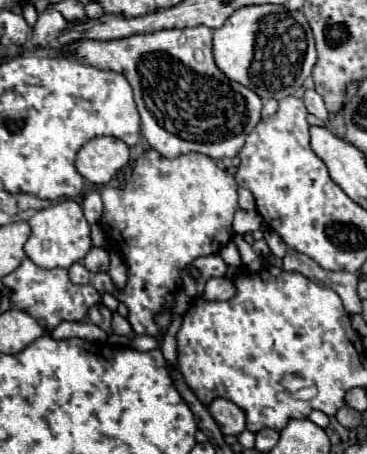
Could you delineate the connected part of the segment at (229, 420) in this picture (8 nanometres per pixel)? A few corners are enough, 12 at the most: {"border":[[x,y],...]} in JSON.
{"border":[[215,398],[209,414],[223,434],[241,434],[245,414],[227,398]]}

